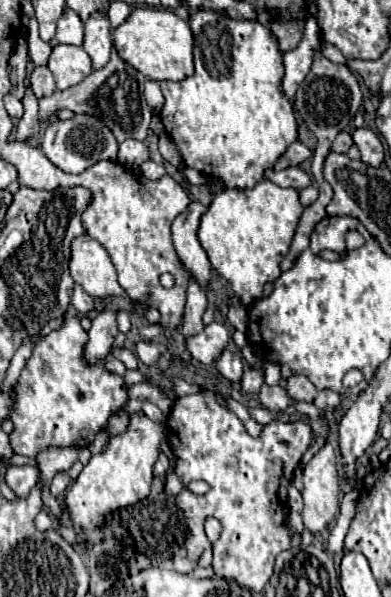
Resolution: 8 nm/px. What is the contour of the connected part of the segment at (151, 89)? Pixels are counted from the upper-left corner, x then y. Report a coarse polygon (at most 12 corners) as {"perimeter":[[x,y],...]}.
{"perimeter":[[146,82],[144,96],[154,114],[162,110],[164,96],[158,82]]}

